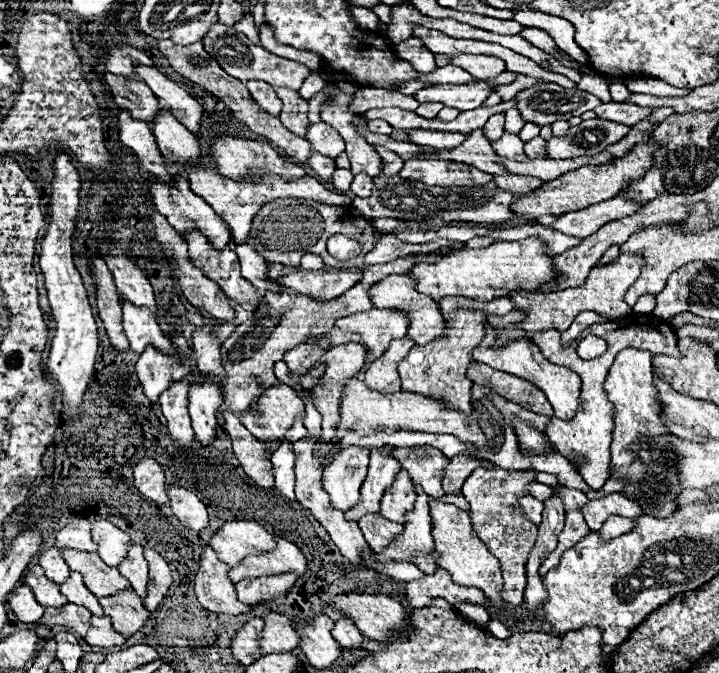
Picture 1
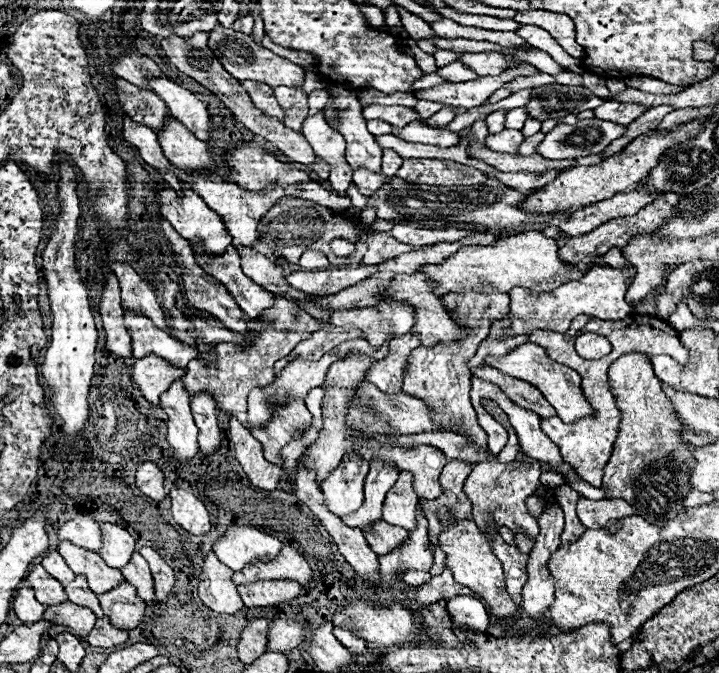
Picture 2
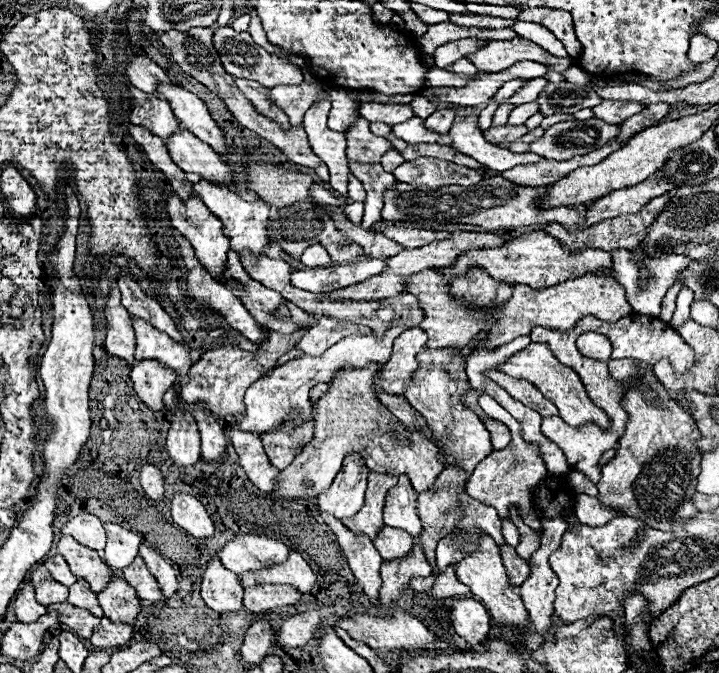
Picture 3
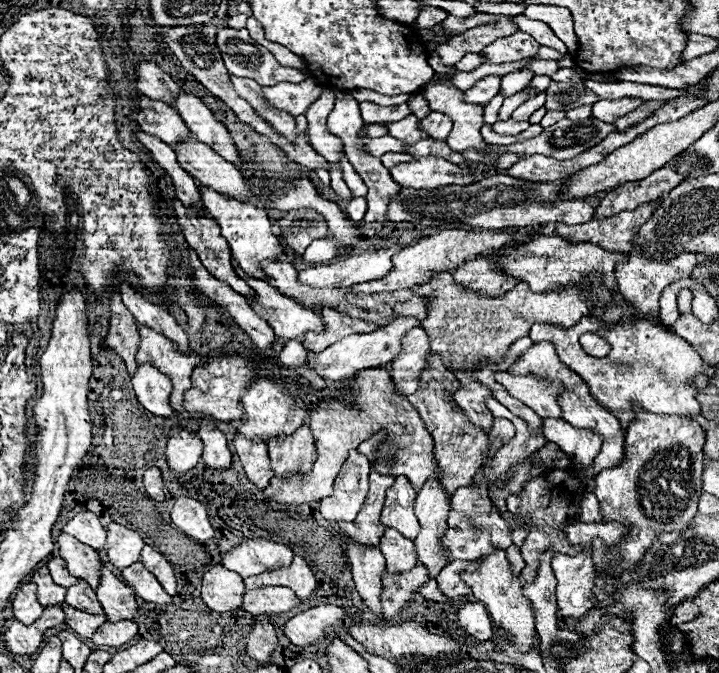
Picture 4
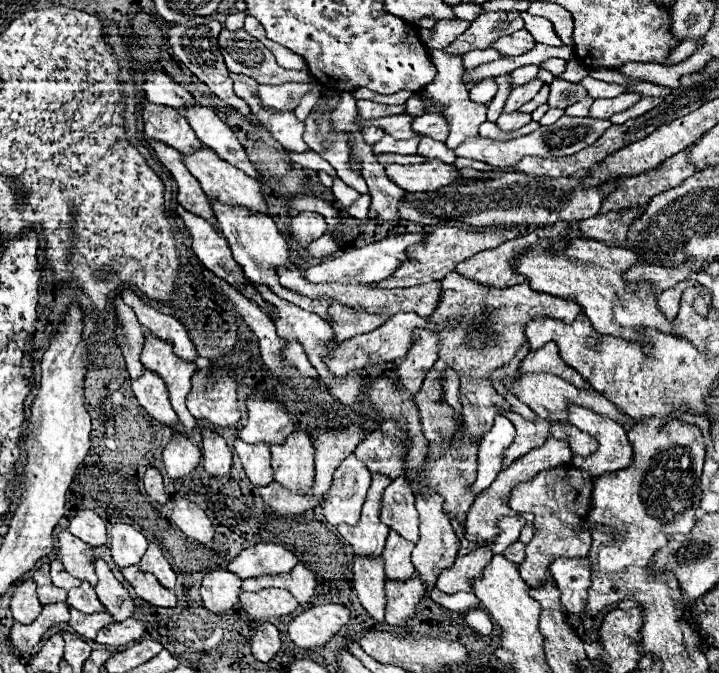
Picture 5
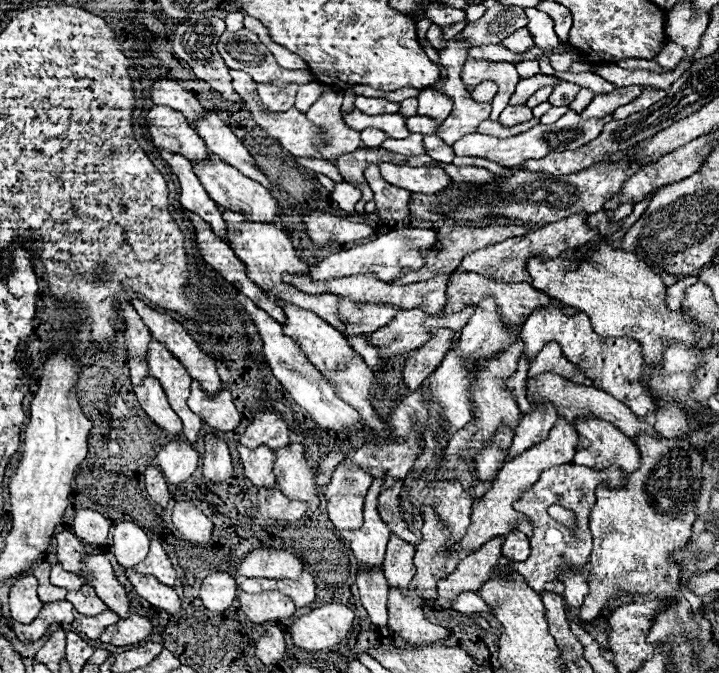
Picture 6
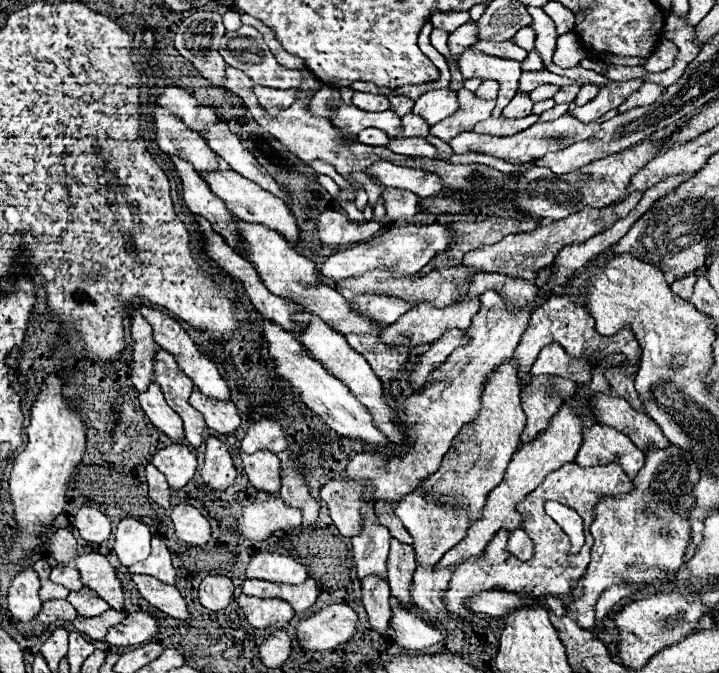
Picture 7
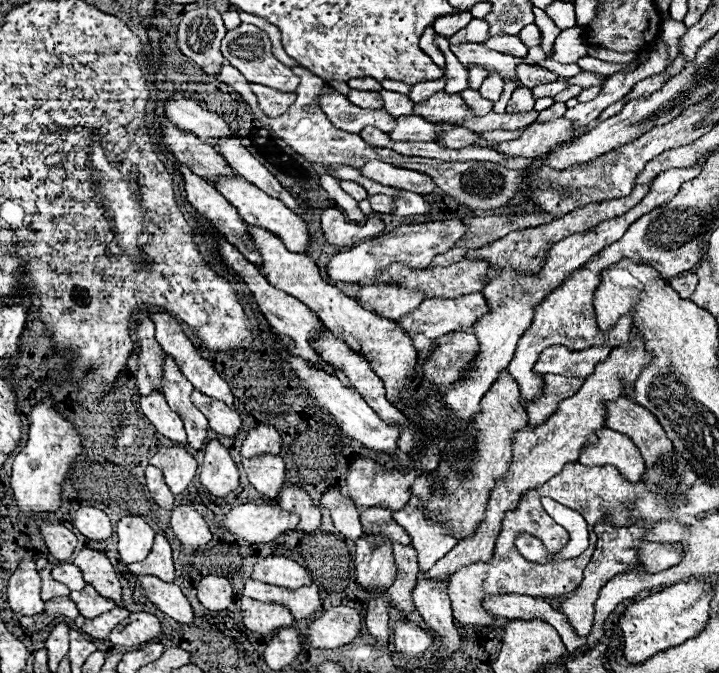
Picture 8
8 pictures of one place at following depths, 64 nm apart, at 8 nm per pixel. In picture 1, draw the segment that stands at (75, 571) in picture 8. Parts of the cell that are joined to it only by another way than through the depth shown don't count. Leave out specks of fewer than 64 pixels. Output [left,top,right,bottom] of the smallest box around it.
[38,548,70,584]

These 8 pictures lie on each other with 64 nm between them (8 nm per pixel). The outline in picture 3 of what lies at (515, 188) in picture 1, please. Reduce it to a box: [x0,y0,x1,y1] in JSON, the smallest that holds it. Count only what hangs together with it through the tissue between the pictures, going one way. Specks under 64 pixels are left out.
[500,140,624,186]

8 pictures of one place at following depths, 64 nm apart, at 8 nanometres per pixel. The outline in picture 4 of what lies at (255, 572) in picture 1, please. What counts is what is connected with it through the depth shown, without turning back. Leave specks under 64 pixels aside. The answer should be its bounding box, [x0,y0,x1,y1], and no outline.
[244,556,316,600]

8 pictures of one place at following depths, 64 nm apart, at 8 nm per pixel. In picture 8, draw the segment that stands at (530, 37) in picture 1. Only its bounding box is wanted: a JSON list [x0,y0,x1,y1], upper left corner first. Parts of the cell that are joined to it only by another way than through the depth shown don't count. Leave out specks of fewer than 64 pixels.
[532,6,562,52]

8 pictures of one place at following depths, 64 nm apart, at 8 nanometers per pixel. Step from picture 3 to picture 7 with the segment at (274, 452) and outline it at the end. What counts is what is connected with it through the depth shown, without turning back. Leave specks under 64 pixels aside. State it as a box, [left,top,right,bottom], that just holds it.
[278,462,320,528]

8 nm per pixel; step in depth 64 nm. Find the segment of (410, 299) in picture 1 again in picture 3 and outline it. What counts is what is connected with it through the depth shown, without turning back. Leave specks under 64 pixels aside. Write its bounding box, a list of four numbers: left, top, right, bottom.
[404,270,632,350]

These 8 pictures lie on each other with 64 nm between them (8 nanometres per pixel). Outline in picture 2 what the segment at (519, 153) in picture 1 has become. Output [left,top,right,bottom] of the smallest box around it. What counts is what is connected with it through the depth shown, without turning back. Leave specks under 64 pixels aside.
[486,128,524,154]

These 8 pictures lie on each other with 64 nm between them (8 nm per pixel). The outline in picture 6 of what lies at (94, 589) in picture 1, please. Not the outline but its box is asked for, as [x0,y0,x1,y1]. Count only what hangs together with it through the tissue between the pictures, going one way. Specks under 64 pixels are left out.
[54,530,86,574]

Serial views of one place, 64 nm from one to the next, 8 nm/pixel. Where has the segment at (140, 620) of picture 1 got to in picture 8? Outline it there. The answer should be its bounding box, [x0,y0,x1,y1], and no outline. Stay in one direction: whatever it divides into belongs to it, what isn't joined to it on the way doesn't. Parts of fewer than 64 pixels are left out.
[74,548,122,606]

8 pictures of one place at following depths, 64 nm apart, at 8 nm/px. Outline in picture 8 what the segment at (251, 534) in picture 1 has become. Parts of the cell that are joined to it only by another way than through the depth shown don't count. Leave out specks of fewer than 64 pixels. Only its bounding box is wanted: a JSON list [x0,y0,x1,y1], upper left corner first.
[252,556,312,590]

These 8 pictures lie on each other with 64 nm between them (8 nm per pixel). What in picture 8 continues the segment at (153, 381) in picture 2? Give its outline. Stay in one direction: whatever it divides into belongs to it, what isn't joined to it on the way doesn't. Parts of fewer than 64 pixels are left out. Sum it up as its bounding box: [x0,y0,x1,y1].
[140,392,186,444]

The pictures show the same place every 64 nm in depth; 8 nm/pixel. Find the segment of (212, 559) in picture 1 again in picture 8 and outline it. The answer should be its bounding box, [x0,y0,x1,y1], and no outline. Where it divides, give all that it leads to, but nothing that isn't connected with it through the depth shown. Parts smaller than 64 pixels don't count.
[198,576,232,610]

